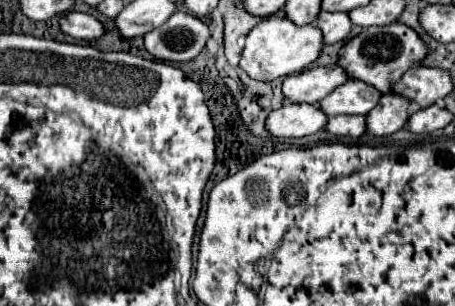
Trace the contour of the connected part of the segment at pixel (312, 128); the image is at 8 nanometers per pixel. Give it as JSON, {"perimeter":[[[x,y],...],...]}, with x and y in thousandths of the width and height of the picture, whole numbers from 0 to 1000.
{"perimeter":[[[622,337],[622,350],[591,369],[582,415],[604,448],[670,448],[705,428],[719,402],[719,376],[701,337]]]}

